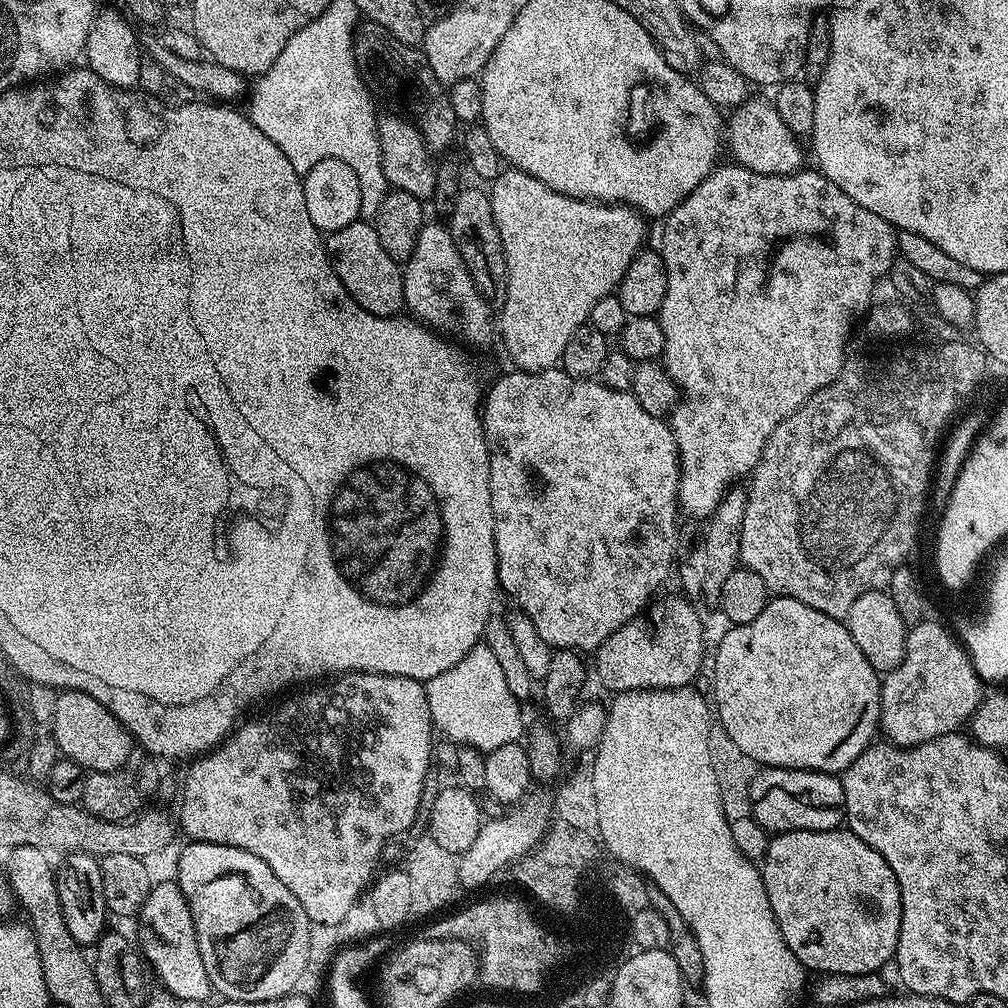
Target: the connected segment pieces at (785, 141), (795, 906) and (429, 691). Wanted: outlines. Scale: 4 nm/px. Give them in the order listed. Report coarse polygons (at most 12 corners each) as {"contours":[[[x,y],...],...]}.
{"contours":[[[771,101],[733,114],[731,157],[751,172],[803,169],[801,141]],[[847,830],[781,832],[762,875],[809,973],[896,955],[894,870]],[[486,643],[425,684],[435,731],[483,754],[525,735]]]}

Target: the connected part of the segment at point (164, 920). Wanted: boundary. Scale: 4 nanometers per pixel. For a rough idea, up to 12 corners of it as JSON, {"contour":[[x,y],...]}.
{"contour":[[171,879],[153,883],[138,947],[181,1002],[214,989],[194,918]]}

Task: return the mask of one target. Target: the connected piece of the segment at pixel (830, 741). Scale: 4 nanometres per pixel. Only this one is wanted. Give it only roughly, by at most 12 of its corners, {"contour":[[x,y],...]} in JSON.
{"contour":[[769,599],[716,648],[760,766],[843,773],[880,723],[847,623]]}

